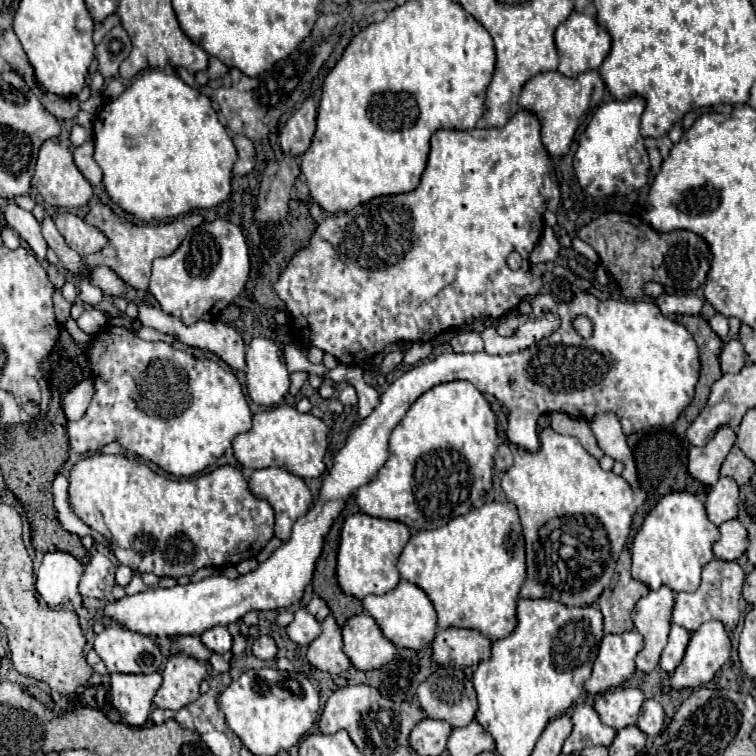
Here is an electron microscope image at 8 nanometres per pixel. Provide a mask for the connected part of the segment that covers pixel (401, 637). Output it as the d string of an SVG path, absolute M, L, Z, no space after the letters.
M400 580L394 590L386 594L378 594L378 596L370 594L362 600L362 604L366 612L378 622L382 634L396 646L420 650L432 644L434 634L436 634L436 610L420 586L408 580Z

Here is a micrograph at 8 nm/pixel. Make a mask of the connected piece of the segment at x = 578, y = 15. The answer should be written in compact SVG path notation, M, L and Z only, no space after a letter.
M574 10L568 16L568 20L556 28L556 48L558 48L558 56L560 56L558 70L566 76L578 76L580 72L600 68L600 64L604 62L604 58L610 52L610 46L612 46L612 38L610 38L608 30L598 24L596 16L588 16L588 14Z

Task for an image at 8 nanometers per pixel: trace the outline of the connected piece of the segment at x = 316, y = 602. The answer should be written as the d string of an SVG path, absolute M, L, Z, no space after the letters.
M314 596L312 600L310 600L310 604L306 606L306 610L310 612L310 614L314 614L320 622L330 614L330 608L328 608L328 604L320 598L320 596Z

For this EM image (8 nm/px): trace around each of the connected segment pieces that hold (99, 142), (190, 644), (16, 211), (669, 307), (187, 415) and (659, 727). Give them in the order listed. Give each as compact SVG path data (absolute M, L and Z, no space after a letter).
M162 70L144 72L116 100L108 102L94 120L94 160L104 172L104 186L112 202L138 220L166 220L192 210L214 208L230 198L236 148L206 94L190 88L180 76Z
M184 635L175 639L178 644L178 650L188 654L188 656L194 656L196 660L200 660L202 664L206 664L210 660L210 650L202 644L202 640L198 636Z
M8 204L8 206L6 206L6 212L4 212L4 218L6 218L8 228L12 228L14 232L18 232L20 238L28 242L28 246L34 250L36 258L38 258L38 260L46 260L48 244L46 244L46 240L42 238L42 234L40 234L40 224L38 224L38 220L32 216L32 212L26 212L26 210L22 210L20 206L16 206L16 204Z
M660 294L658 296L658 308L664 312L664 316L674 314L700 314L702 300L694 294L688 296L674 296L674 294Z
M106 326L100 336L88 346L92 380L96 394L86 414L68 424L70 448L84 452L98 452L102 446L118 440L122 448L138 454L140 458L158 464L174 476L192 476L212 466L240 432L252 428L252 412L244 398L238 378L224 370L216 360L194 358L166 342L146 342L126 328Z
M644 700L644 708L638 718L638 728L644 734L656 736L664 730L664 720L666 720L666 714L664 714L662 704L658 700Z

